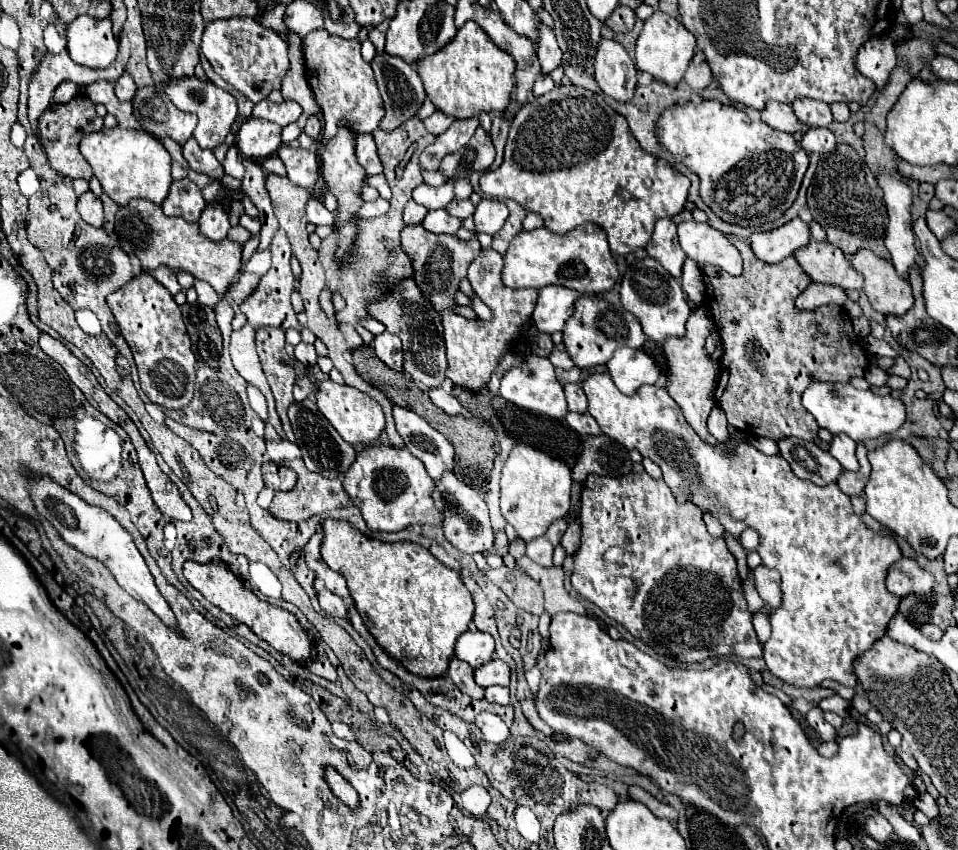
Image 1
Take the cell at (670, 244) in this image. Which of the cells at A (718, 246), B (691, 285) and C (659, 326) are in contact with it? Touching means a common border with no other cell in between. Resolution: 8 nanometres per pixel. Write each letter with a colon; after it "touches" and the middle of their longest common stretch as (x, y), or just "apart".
A: touches (679, 243)
B: touches (681, 268)
C: touches (663, 267)

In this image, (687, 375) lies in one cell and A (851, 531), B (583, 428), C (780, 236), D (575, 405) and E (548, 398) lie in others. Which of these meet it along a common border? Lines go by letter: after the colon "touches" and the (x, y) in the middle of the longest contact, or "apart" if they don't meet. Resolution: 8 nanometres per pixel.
A: touches (685, 417)
B: apart
C: apart
D: apart
E: apart

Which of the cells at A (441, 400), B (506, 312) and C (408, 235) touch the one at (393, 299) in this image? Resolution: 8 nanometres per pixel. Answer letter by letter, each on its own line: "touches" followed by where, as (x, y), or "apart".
A: touches (432, 388)
B: touches (444, 344)
C: touches (425, 295)

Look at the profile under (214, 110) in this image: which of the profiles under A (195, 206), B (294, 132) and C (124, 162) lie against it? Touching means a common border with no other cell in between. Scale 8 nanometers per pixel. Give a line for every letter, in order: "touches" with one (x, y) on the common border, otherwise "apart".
A: apart
B: apart
C: apart

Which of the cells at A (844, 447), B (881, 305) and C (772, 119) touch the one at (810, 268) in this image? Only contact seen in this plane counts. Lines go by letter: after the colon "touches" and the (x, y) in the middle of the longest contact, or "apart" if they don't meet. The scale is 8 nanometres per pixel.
A: apart
B: touches (857, 272)
C: apart

